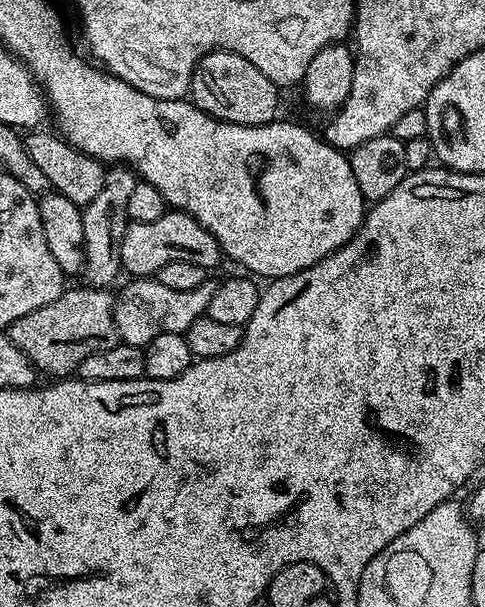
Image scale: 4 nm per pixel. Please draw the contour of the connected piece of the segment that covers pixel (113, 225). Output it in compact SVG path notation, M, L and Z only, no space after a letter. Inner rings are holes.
M117 164L105 172L102 191L98 191L98 196L90 199L90 203L83 206L84 267L82 277L88 280L85 282L91 288L103 289L111 286L111 281L116 276L121 276L120 244L130 224L126 215L126 199L130 199L130 190L136 186L137 180L136 174L128 166Z

